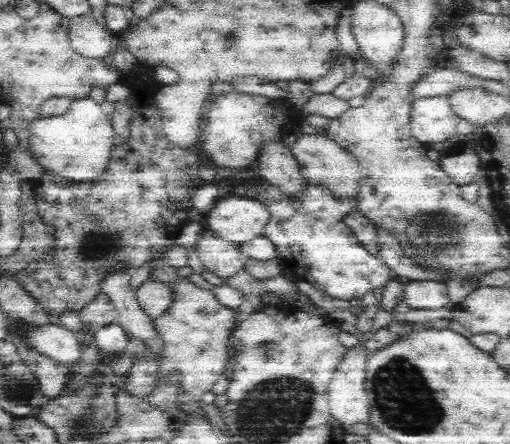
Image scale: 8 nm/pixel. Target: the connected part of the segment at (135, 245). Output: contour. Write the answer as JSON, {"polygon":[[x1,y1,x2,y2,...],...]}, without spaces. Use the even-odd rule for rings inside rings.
{"polygon":[[137,61,135,68,126,71,126,73,119,72,117,77,118,85,124,85,128,89,128,95,124,97,123,102,125,106,129,109,129,133,125,137,125,140,118,141,118,136,113,137,113,148,110,155,110,162,108,167,105,169,104,173,97,177,94,181,85,181,84,183,68,183,68,181,63,181,59,176,48,175,48,172,39,178,38,185,32,185,33,196,35,197,35,202,37,205,37,212,42,220,45,227,51,228,53,234,51,237,51,248,46,250,44,253,38,254,31,262,27,262,26,267,23,267,20,272,20,282,24,289,28,290,36,301,38,301,39,306,44,308,48,314,58,315,63,309,82,309,86,304,90,303,97,295,102,293,102,285,104,279,110,275,110,273,118,273,121,271,132,271,140,269,144,263,158,260,158,257,165,255,166,251,170,249,170,245,176,243,176,237,178,233,192,223,192,216,190,216,190,209,192,209,192,195,205,183,202,181,202,175,200,175,200,169,202,171,209,171,209,167,204,169,204,163,210,163,208,158,208,153,204,152,204,144,202,141,192,145,174,145,172,143,167,143,165,137,161,133,161,121,162,121,162,108,158,106,158,100,156,100,156,95,158,91,162,89,165,85,157,84,156,79,154,79,154,67,149,65,147,62],[138,115,142,115,146,121,132,121,136,119]]}

